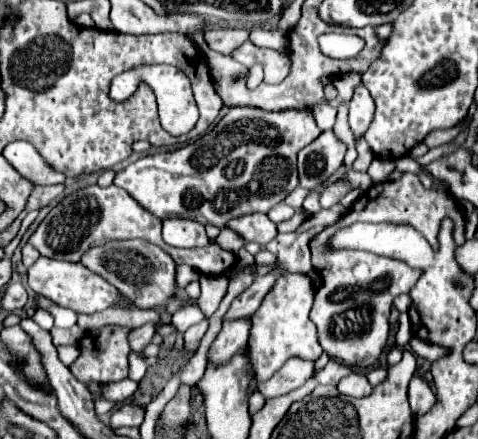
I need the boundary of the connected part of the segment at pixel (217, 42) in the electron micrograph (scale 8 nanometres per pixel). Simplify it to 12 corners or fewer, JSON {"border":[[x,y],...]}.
{"border":[[210,28],[206,44],[224,56],[244,44],[248,30]]}

